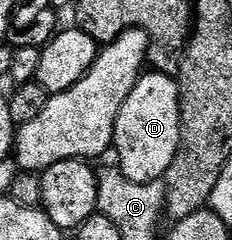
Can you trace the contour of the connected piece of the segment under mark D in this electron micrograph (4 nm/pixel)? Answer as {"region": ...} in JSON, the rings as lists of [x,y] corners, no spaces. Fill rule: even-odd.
{"region":[[[146,72],[138,79],[135,88],[128,94],[124,105],[120,108],[114,129],[114,153],[118,156],[118,168],[122,174],[136,183],[150,183],[163,179],[172,160],[179,150],[179,141],[182,138],[182,113],[179,110],[179,86],[173,75],[162,72]]]}

